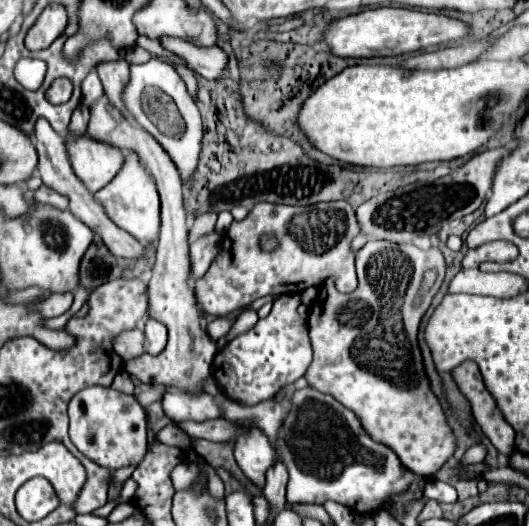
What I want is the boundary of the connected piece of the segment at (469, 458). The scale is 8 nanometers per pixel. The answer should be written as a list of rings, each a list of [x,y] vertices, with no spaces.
[[[474,444],[472,448],[468,448],[468,452],[464,454],[464,464],[474,464],[474,462],[482,462],[486,458],[486,446],[484,444]]]

